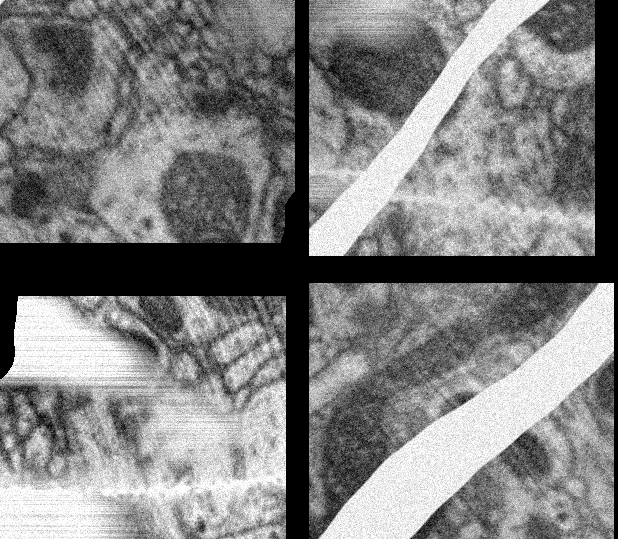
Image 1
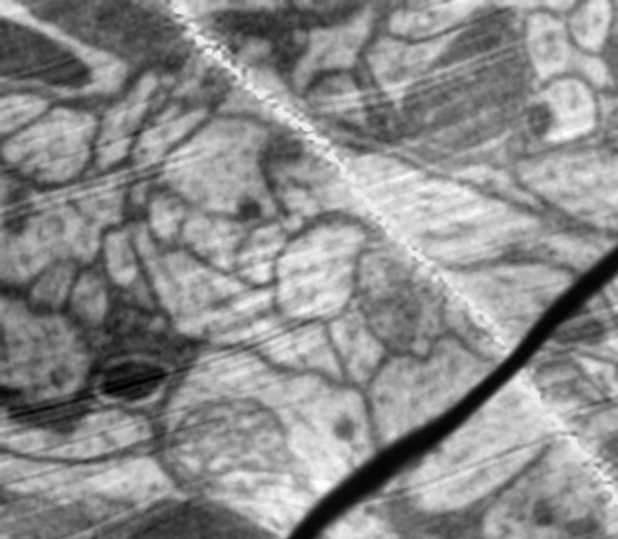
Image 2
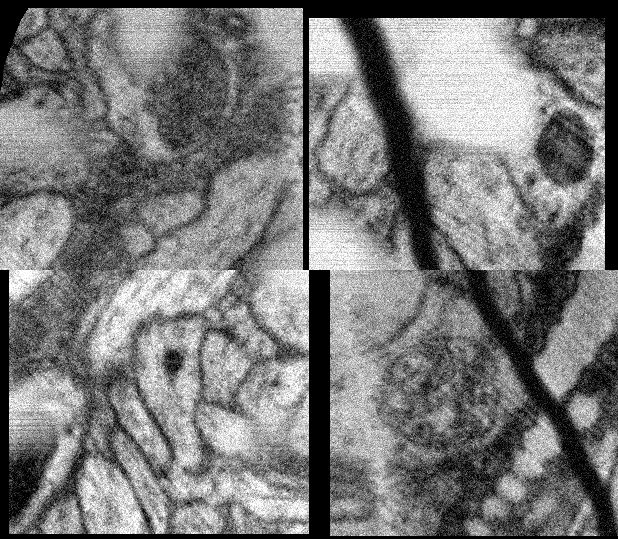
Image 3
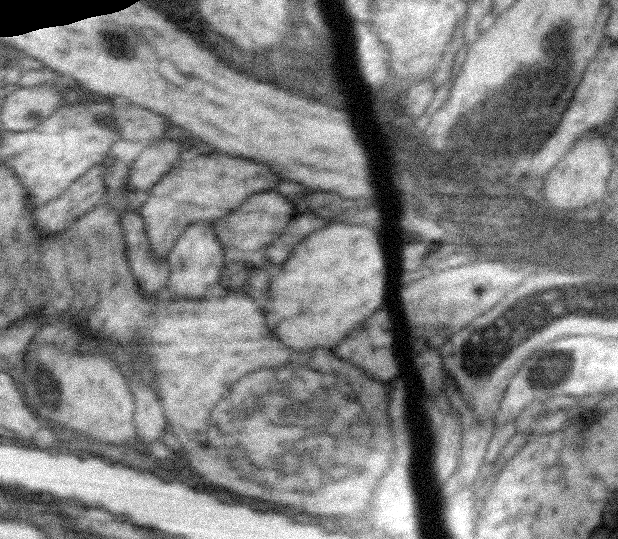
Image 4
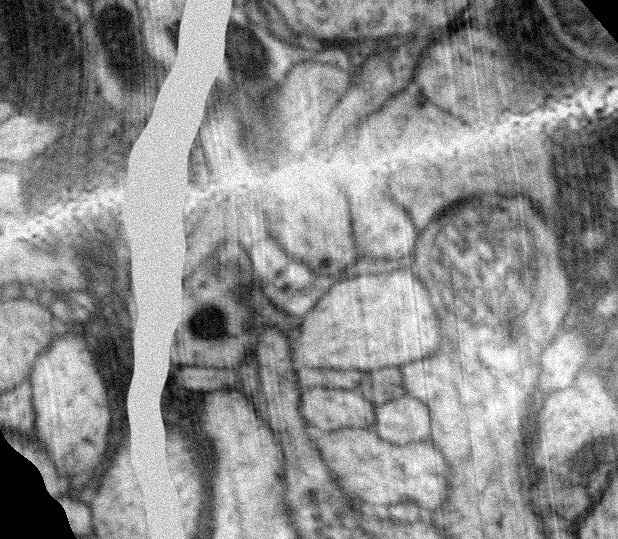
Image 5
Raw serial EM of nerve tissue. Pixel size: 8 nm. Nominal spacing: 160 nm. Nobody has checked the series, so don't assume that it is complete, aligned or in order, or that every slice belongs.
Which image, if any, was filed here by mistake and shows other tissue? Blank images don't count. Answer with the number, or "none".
1

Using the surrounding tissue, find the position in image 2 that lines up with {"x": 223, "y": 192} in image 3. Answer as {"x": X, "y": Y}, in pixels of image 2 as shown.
{"x": 377, "y": 179}

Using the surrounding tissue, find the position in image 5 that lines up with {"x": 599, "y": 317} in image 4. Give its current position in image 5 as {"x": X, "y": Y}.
{"x": 121, "y": 26}

